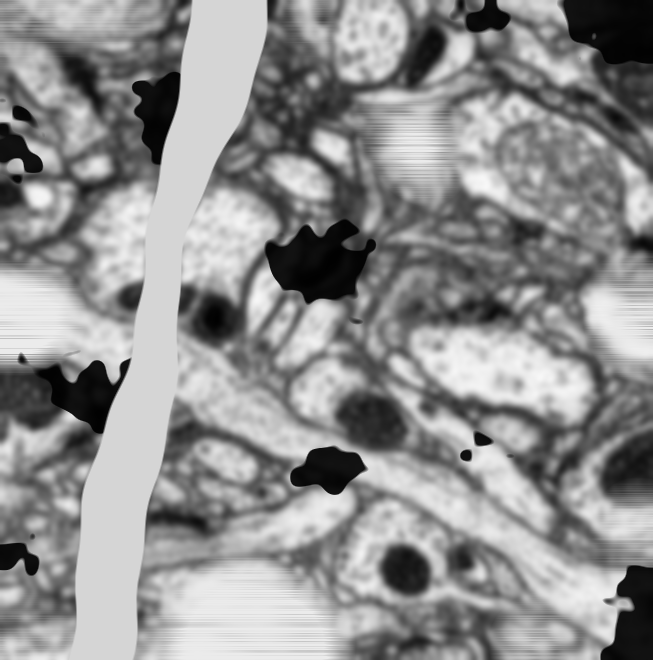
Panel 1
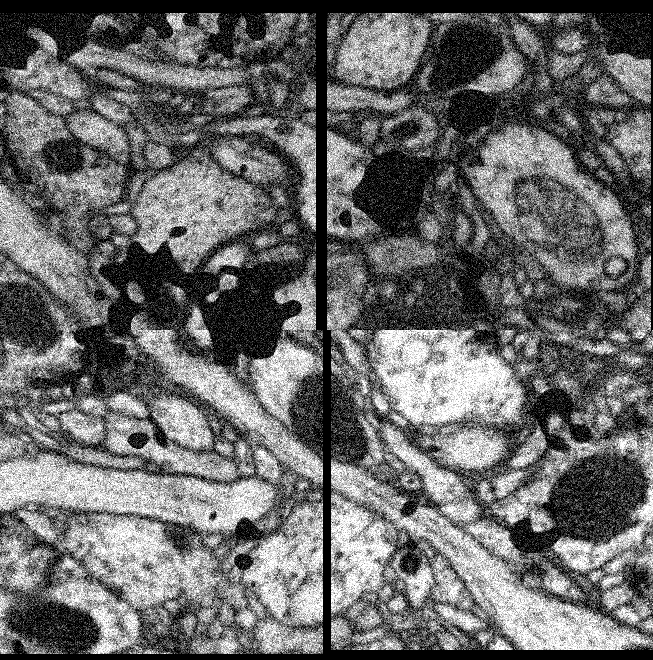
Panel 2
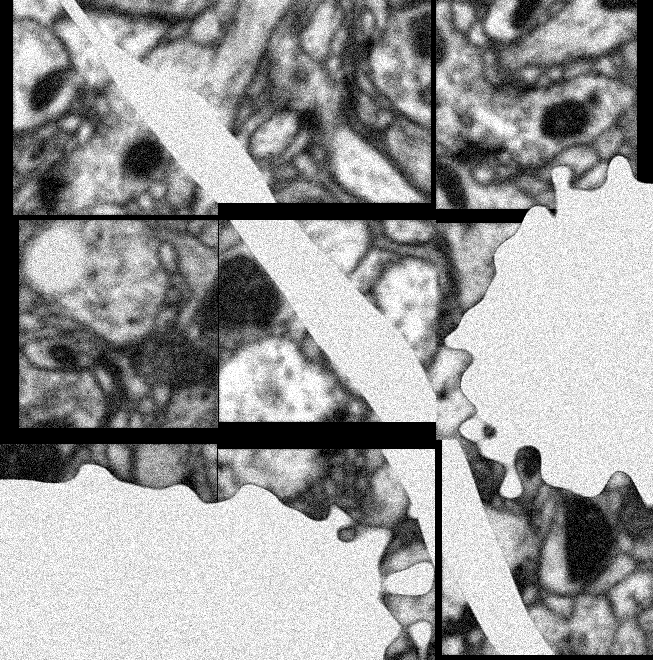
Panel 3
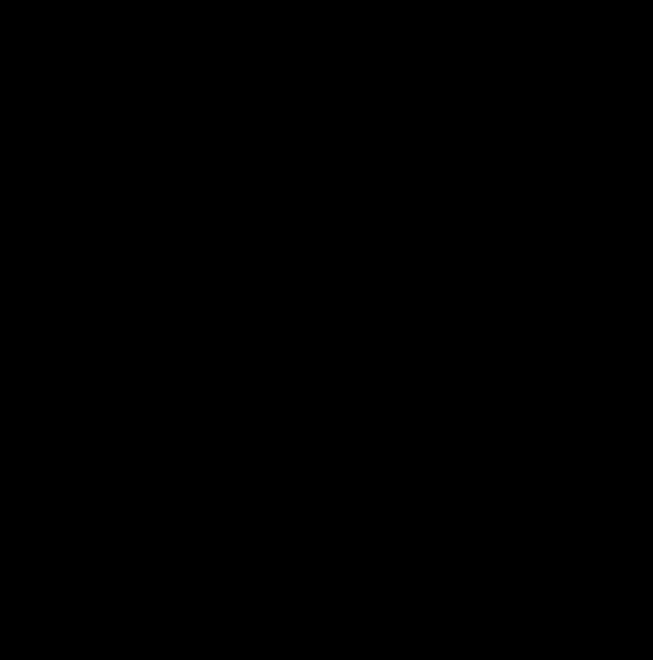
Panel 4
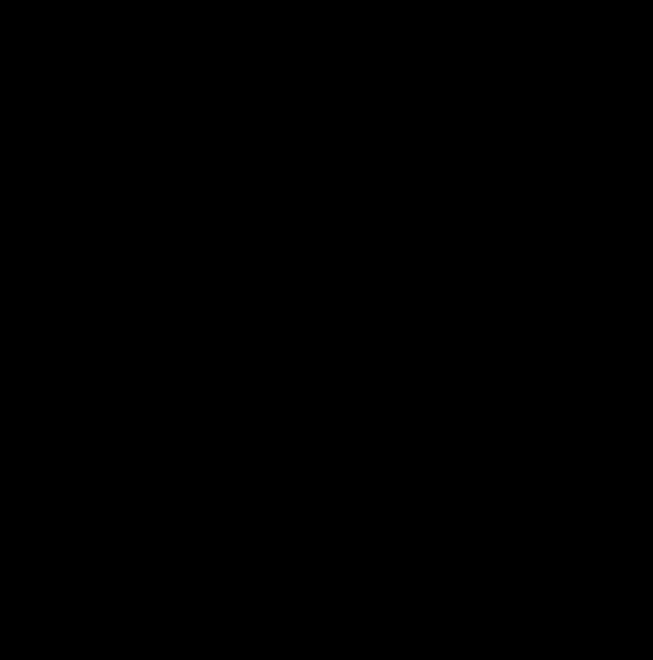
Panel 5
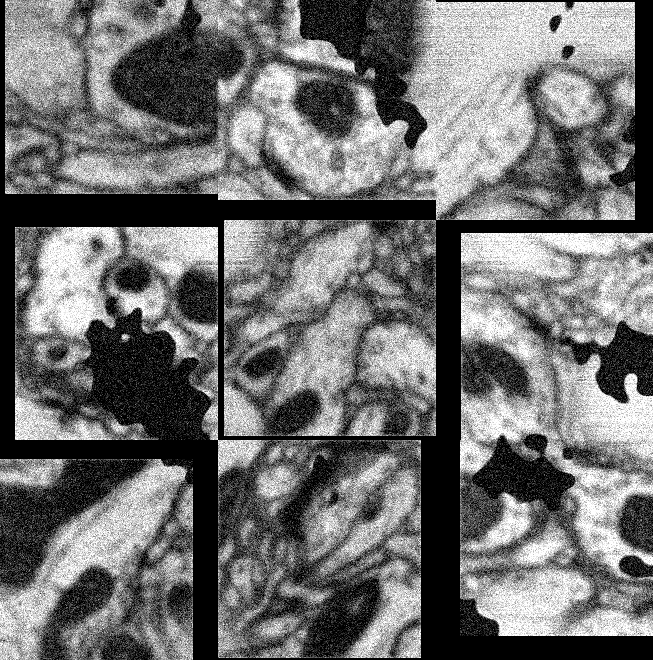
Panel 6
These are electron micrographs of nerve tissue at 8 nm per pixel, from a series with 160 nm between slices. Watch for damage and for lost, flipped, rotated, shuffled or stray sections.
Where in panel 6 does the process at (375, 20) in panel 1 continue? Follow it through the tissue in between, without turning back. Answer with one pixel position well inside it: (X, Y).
(318, 271)

